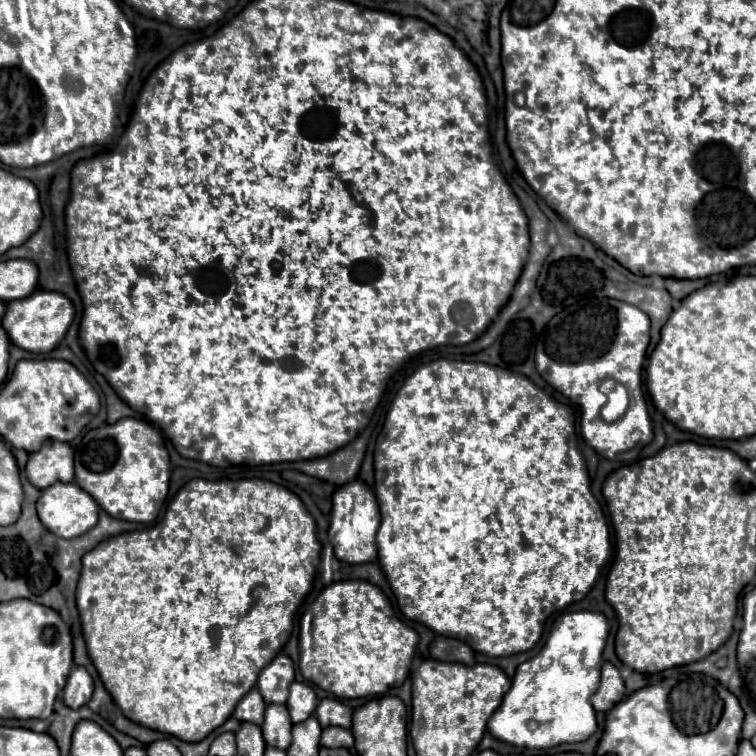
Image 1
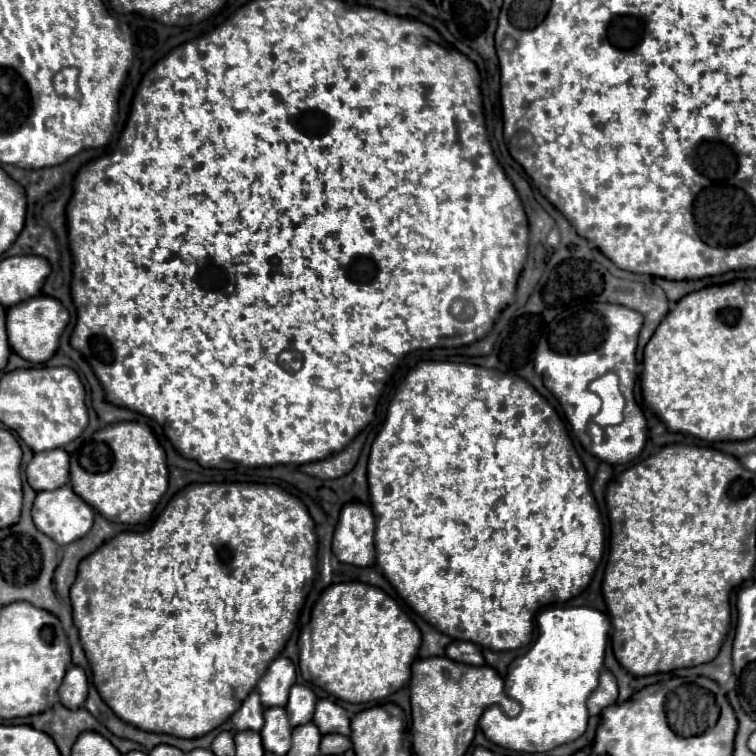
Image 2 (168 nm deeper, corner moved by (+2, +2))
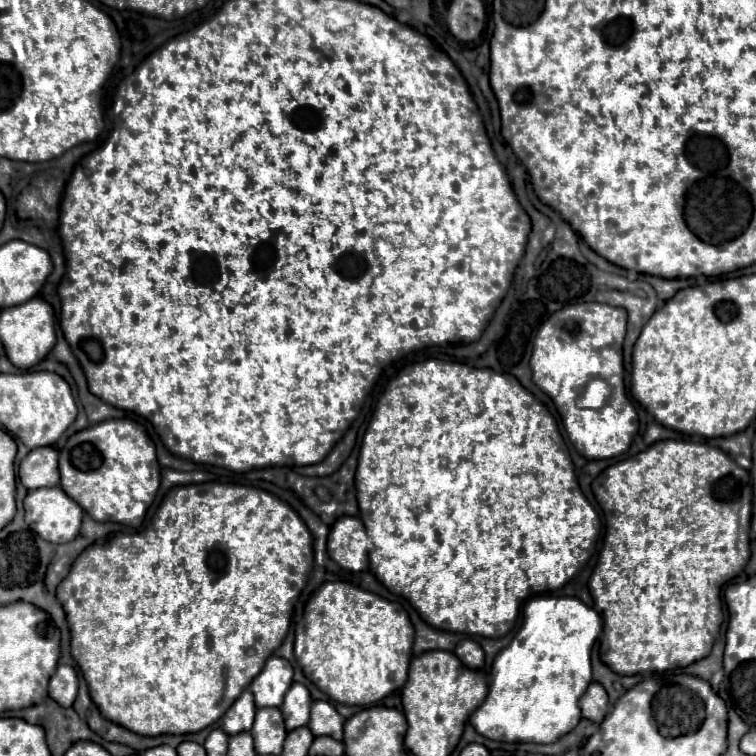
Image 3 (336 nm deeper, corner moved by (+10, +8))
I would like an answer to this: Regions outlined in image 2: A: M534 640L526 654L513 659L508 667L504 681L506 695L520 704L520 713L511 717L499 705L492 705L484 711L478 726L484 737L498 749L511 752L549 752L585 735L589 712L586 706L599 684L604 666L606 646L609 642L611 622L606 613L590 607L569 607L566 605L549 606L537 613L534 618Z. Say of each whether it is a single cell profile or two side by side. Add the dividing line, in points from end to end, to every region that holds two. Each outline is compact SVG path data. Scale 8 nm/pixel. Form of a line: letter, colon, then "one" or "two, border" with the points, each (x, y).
A: one

